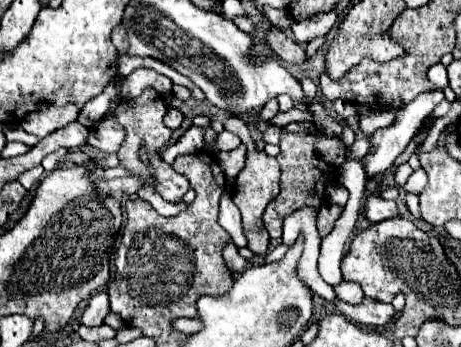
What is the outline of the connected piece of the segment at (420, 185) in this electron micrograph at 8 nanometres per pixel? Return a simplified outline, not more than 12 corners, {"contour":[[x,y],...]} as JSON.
{"contour":[[423,168],[413,170],[405,190],[419,194],[427,184]]}

